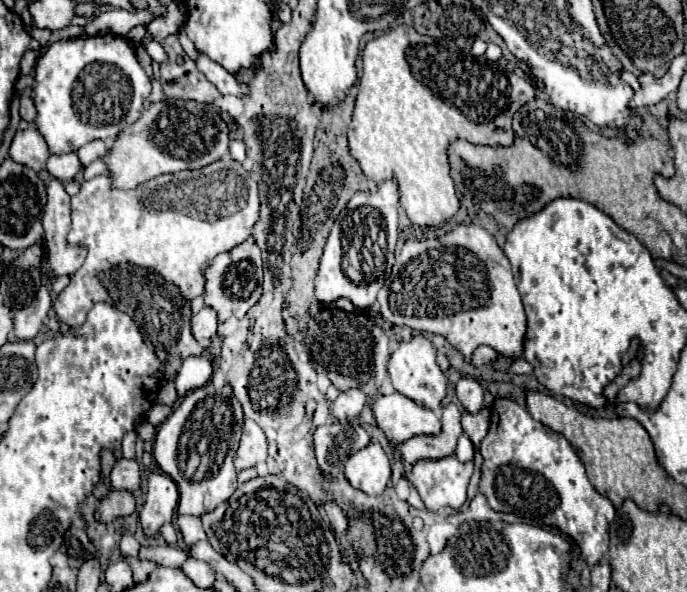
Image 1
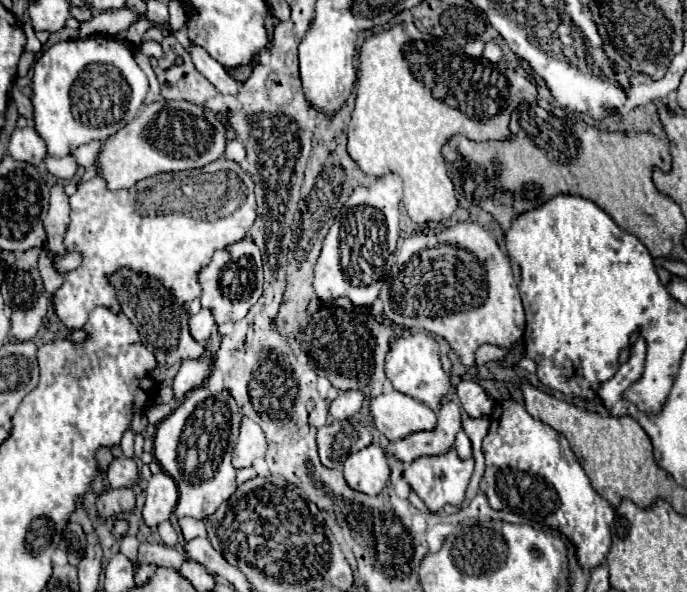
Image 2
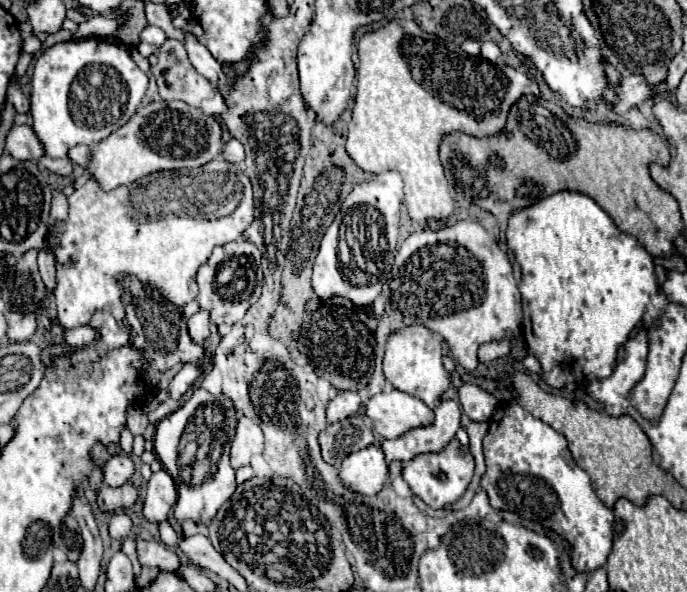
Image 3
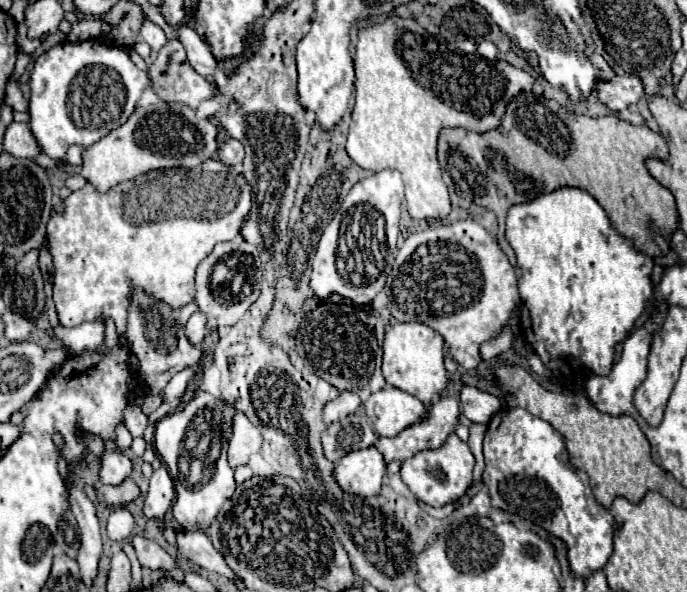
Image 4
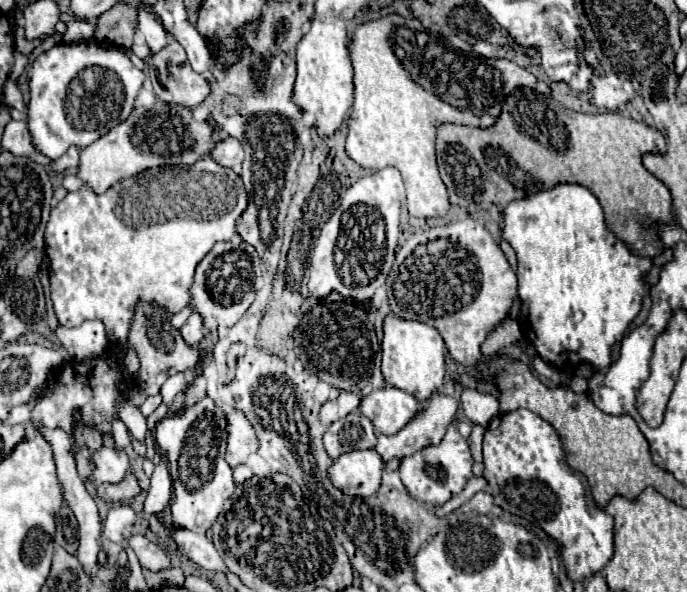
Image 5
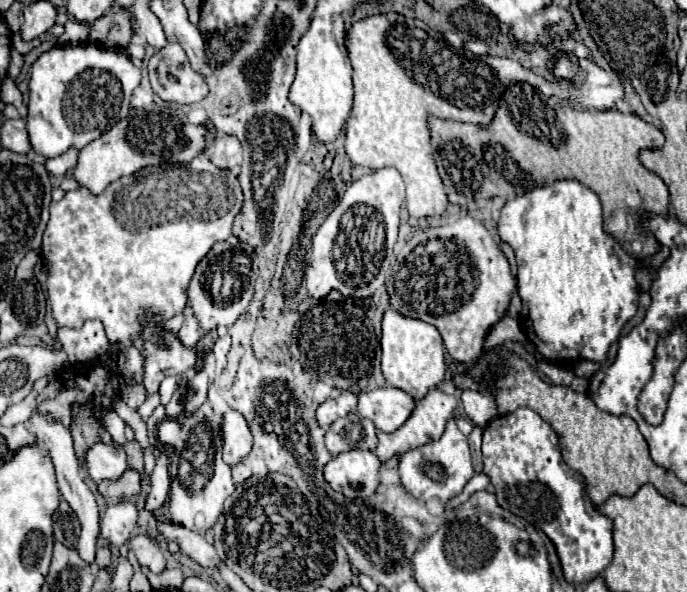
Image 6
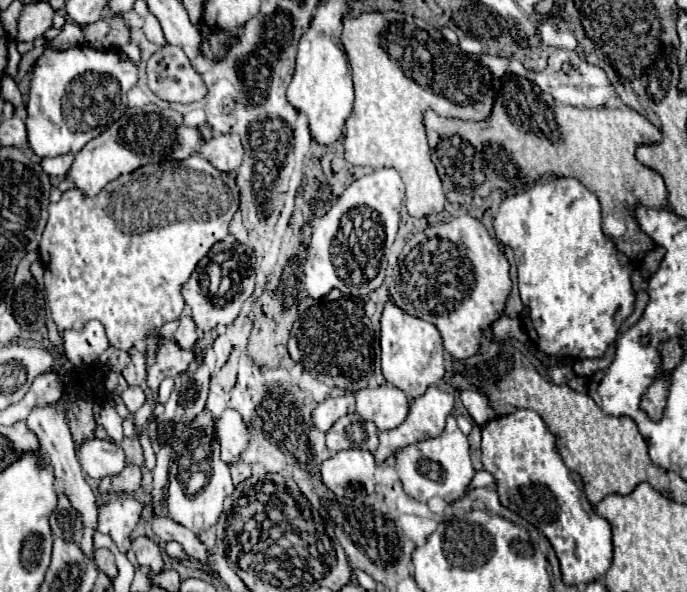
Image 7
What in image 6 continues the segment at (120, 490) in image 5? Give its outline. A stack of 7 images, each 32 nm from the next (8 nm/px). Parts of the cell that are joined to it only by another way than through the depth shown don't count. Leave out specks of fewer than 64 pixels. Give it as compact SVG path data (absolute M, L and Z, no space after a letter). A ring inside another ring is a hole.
M128 470L124 472L124 476L116 482L104 480L98 484L98 492L104 498L112 498L112 500L128 500L134 494L140 492L140 476L136 470Z

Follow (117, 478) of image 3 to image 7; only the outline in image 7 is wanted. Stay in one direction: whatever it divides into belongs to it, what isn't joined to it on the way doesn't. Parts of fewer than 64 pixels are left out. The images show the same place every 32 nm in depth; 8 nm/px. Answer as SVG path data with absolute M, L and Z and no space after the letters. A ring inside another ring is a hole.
M94 438L86 440L78 450L78 460L82 470L96 480L102 480L106 476L118 476L126 468L126 456L124 450L118 444Z

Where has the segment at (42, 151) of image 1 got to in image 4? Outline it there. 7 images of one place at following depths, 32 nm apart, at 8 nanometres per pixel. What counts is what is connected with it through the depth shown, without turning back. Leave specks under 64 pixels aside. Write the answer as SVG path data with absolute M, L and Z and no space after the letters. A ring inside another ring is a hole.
M12 122L4 136L4 150L10 152L14 158L30 158L34 160L38 154L42 154L32 130L28 124Z

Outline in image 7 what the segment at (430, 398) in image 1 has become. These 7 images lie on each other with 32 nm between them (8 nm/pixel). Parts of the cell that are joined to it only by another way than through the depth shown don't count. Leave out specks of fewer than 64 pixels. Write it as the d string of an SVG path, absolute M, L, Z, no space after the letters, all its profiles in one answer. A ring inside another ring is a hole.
M390 300L386 302L386 308L382 312L380 320L382 332L380 332L380 348L382 348L382 374L386 382L406 392L410 398L422 396L430 386L438 384L444 376L444 344L440 332L414 316L408 316L406 312L400 312Z

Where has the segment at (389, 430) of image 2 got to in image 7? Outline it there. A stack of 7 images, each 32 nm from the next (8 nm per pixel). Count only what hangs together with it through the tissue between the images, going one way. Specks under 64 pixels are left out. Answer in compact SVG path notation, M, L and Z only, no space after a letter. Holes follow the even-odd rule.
M396 386L364 388L356 392L356 412L376 424L378 430L398 428L410 410L410 398Z

